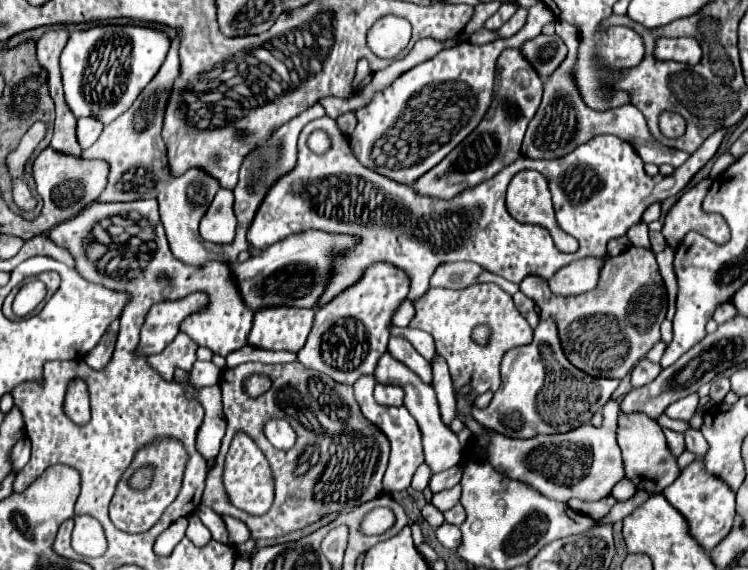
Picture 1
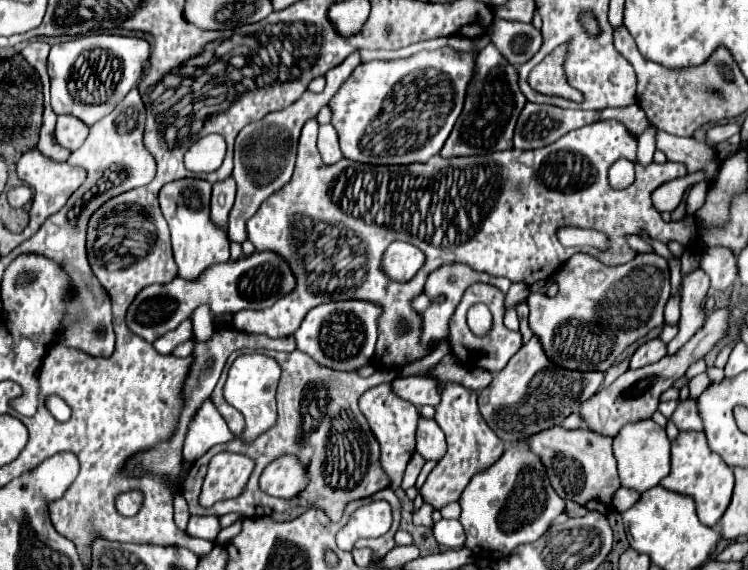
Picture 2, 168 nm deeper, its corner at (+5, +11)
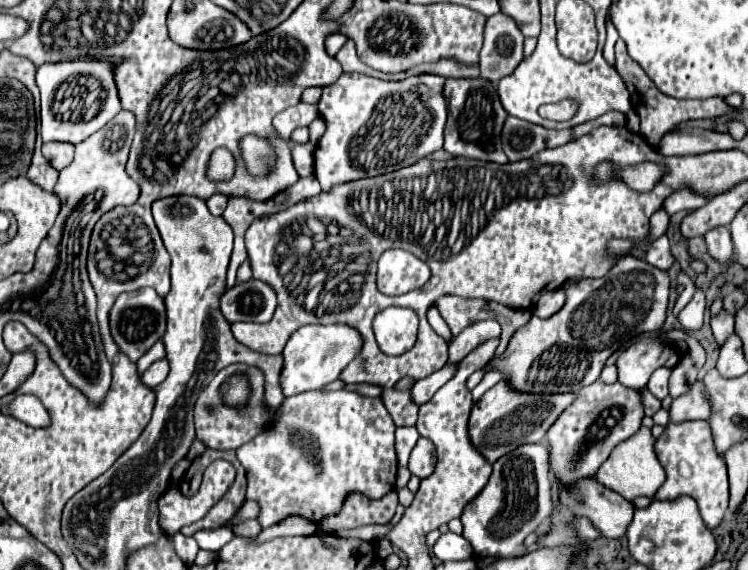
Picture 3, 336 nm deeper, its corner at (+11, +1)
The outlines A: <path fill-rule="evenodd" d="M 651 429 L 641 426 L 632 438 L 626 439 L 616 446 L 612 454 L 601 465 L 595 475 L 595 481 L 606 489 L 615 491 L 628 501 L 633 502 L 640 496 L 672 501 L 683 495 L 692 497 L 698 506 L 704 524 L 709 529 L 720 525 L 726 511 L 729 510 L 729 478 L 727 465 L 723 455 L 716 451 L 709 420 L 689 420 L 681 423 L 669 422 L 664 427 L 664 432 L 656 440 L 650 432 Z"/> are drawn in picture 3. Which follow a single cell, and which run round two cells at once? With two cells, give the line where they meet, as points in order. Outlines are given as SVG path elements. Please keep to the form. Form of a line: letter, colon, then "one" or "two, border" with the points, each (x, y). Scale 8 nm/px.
A: two, border (655, 440), (653, 450), (657, 461), (665, 473), (665, 478), (653, 494), (654, 497)

